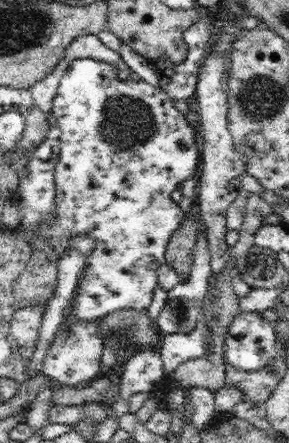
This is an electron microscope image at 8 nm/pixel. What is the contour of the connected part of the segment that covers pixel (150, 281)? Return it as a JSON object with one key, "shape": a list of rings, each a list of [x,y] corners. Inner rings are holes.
{"shape":[[[87,57],[87,58],[85,58],[85,59],[79,59],[79,60],[75,60],[75,61],[72,61],[72,62],[71,62],[71,63],[70,63],[70,64],[69,64],[69,65],[68,65],[68,66],[67,66],[67,68],[66,68],[66,69],[65,69],[65,70],[63,70],[63,74],[62,74],[62,76],[61,76],[61,81],[60,81],[60,82],[59,82],[59,85],[58,85],[58,92],[57,92],[57,95],[56,95],[56,96],[55,96],[55,97],[54,97],[54,105],[53,105],[53,115],[54,115],[54,121],[55,121],[55,122],[56,122],[56,123],[57,123],[57,124],[58,124],[58,126],[59,126],[59,129],[60,129],[60,130],[61,130],[61,135],[60,135],[60,138],[59,138],[59,140],[60,140],[60,157],[59,157],[59,161],[57,161],[57,165],[56,165],[56,167],[55,167],[55,170],[54,170],[54,181],[55,181],[55,204],[57,204],[57,208],[56,208],[56,209],[55,209],[55,213],[51,213],[51,219],[49,219],[49,221],[47,221],[47,223],[45,223],[45,225],[41,225],[41,227],[37,227],[37,234],[39,234],[39,237],[43,237],[43,239],[44,239],[44,240],[45,240],[45,241],[47,241],[47,242],[48,242],[48,243],[49,243],[49,244],[51,244],[51,245],[53,245],[53,247],[56,247],[56,249],[57,249],[57,251],[58,251],[58,253],[59,253],[59,255],[61,255],[61,254],[62,254],[62,251],[63,251],[63,250],[64,250],[64,249],[65,249],[65,248],[66,248],[66,247],[67,247],[67,246],[68,246],[68,243],[69,243],[69,242],[70,242],[70,239],[71,239],[71,238],[72,238],[72,237],[73,237],[73,236],[74,236],[74,235],[77,235],[77,234],[78,234],[78,233],[81,233],[81,234],[91,234],[91,236],[93,236],[93,238],[95,238],[95,247],[93,247],[93,251],[91,251],[91,253],[89,253],[89,257],[87,257],[87,265],[85,265],[85,267],[83,267],[83,272],[82,272],[82,273],[81,273],[81,274],[80,274],[80,277],[79,277],[79,280],[78,280],[78,283],[77,283],[77,288],[76,288],[76,293],[75,293],[75,296],[74,296],[74,297],[73,297],[73,299],[72,299],[72,301],[73,301],[73,311],[71,311],[71,315],[67,315],[67,318],[69,318],[69,321],[67,321],[67,323],[65,323],[65,325],[61,325],[61,326],[60,326],[60,327],[59,327],[59,330],[58,330],[58,331],[57,331],[57,334],[56,334],[56,335],[57,335],[57,336],[68,336],[68,333],[69,333],[69,332],[71,332],[71,331],[70,331],[70,325],[68,325],[68,323],[69,323],[69,322],[70,322],[70,321],[71,321],[71,320],[79,320],[79,322],[80,322],[80,321],[85,321],[85,320],[99,320],[99,319],[100,319],[100,318],[103,318],[103,317],[105,317],[105,315],[107,315],[107,314],[110,314],[110,313],[111,313],[111,312],[113,312],[113,311],[117,311],[117,310],[122,310],[122,309],[123,309],[123,308],[127,308],[127,309],[136,309],[136,310],[143,310],[143,309],[146,309],[146,308],[148,308],[148,307],[149,307],[149,305],[150,305],[150,303],[151,303],[151,299],[152,299],[152,297],[153,297],[153,291],[155,291],[155,287],[157,287],[157,285],[158,285],[158,284],[157,284],[157,273],[156,273],[156,272],[155,272],[155,271],[157,271],[157,268],[158,268],[158,267],[159,267],[159,265],[161,265],[161,264],[162,264],[162,263],[166,263],[166,261],[165,261],[165,258],[164,258],[164,255],[165,255],[165,251],[166,251],[166,247],[167,247],[167,245],[169,245],[169,241],[170,241],[170,239],[171,239],[171,235],[173,235],[173,234],[174,234],[174,231],[175,231],[175,230],[176,230],[176,229],[177,229],[177,227],[179,227],[179,226],[180,226],[180,223],[181,223],[181,222],[182,222],[182,221],[183,221],[183,217],[185,217],[185,212],[184,212],[184,211],[183,211],[183,208],[181,208],[181,206],[179,206],[179,203],[176,203],[176,202],[175,202],[175,201],[174,201],[174,200],[173,200],[173,199],[172,199],[172,198],[171,198],[171,193],[173,193],[173,191],[175,191],[175,189],[179,189],[179,187],[178,187],[178,185],[179,185],[179,184],[181,184],[181,183],[182,183],[182,182],[184,182],[184,181],[185,181],[185,180],[187,180],[187,179],[189,179],[189,177],[191,177],[191,175],[195,175],[195,171],[197,171],[197,168],[199,168],[199,167],[200,167],[200,166],[199,166],[199,165],[200,165],[200,162],[201,162],[201,155],[200,155],[200,148],[199,148],[199,146],[198,146],[198,142],[197,142],[197,141],[196,141],[196,137],[195,137],[195,136],[194,136],[194,128],[193,128],[193,127],[191,127],[191,126],[190,126],[190,123],[189,123],[189,122],[188,122],[188,121],[187,121],[187,118],[186,118],[186,115],[183,115],[183,113],[181,113],[181,112],[179,112],[179,110],[177,110],[177,107],[175,107],[175,104],[173,104],[173,100],[172,100],[172,99],[171,99],[171,98],[170,98],[170,97],[169,97],[169,96],[168,96],[168,95],[167,95],[167,93],[165,93],[165,91],[163,91],[163,89],[162,89],[162,88],[159,88],[159,86],[153,86],[153,85],[151,85],[151,84],[149,84],[149,83],[147,83],[147,82],[144,82],[144,81],[143,81],[143,80],[142,80],[142,79],[141,79],[141,78],[139,78],[139,77],[138,77],[138,76],[136,76],[136,75],[135,75],[135,74],[134,74],[134,75],[133,75],[133,77],[131,77],[131,78],[133,78],[133,81],[131,81],[131,80],[130,80],[130,79],[129,79],[129,81],[123,81],[123,80],[122,80],[122,79],[121,79],[121,78],[120,78],[120,76],[121,76],[121,74],[124,74],[124,70],[121,70],[121,69],[119,69],[119,68],[117,68],[117,67],[115,67],[115,66],[114,66],[114,65],[111,65],[111,64],[110,64],[110,63],[107,63],[107,62],[106,62],[106,61],[101,61],[101,60],[100,60],[100,59],[99,59],[99,60],[97,60],[97,59],[91,59],[91,58],[90,58],[90,57]]]}

